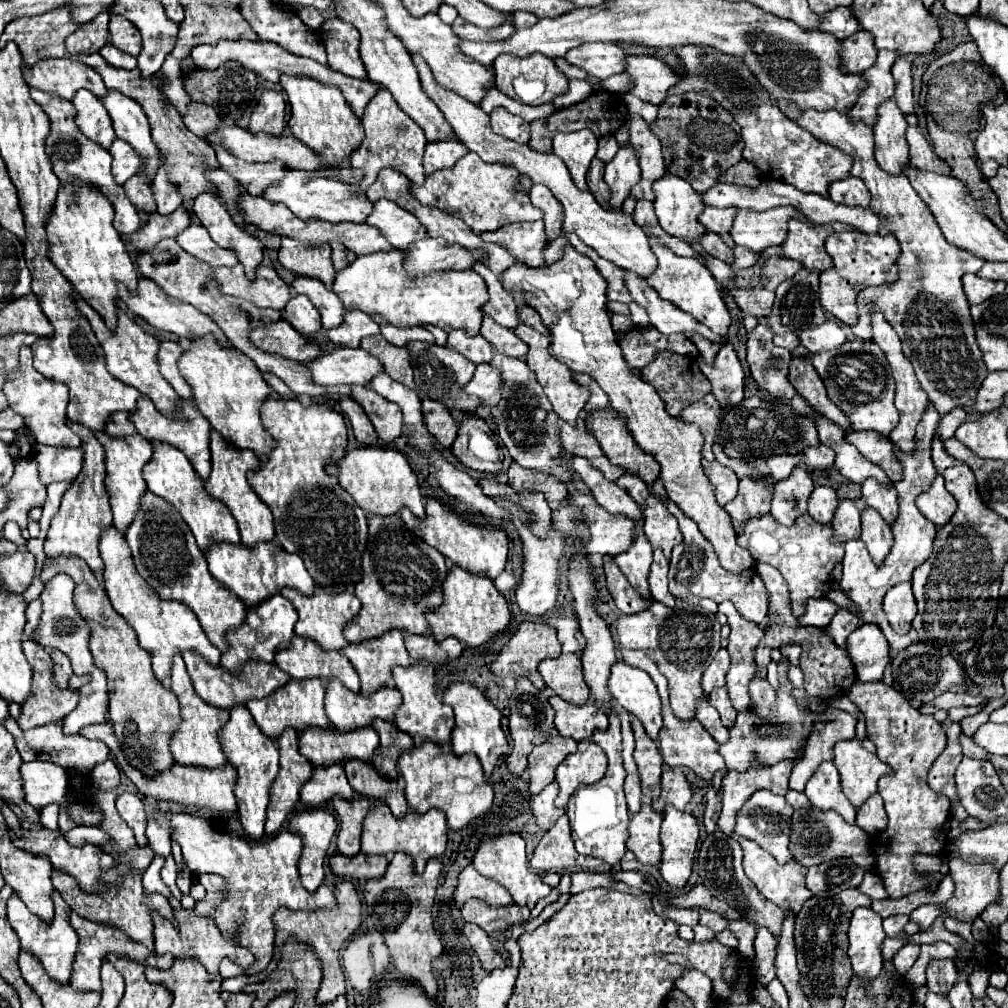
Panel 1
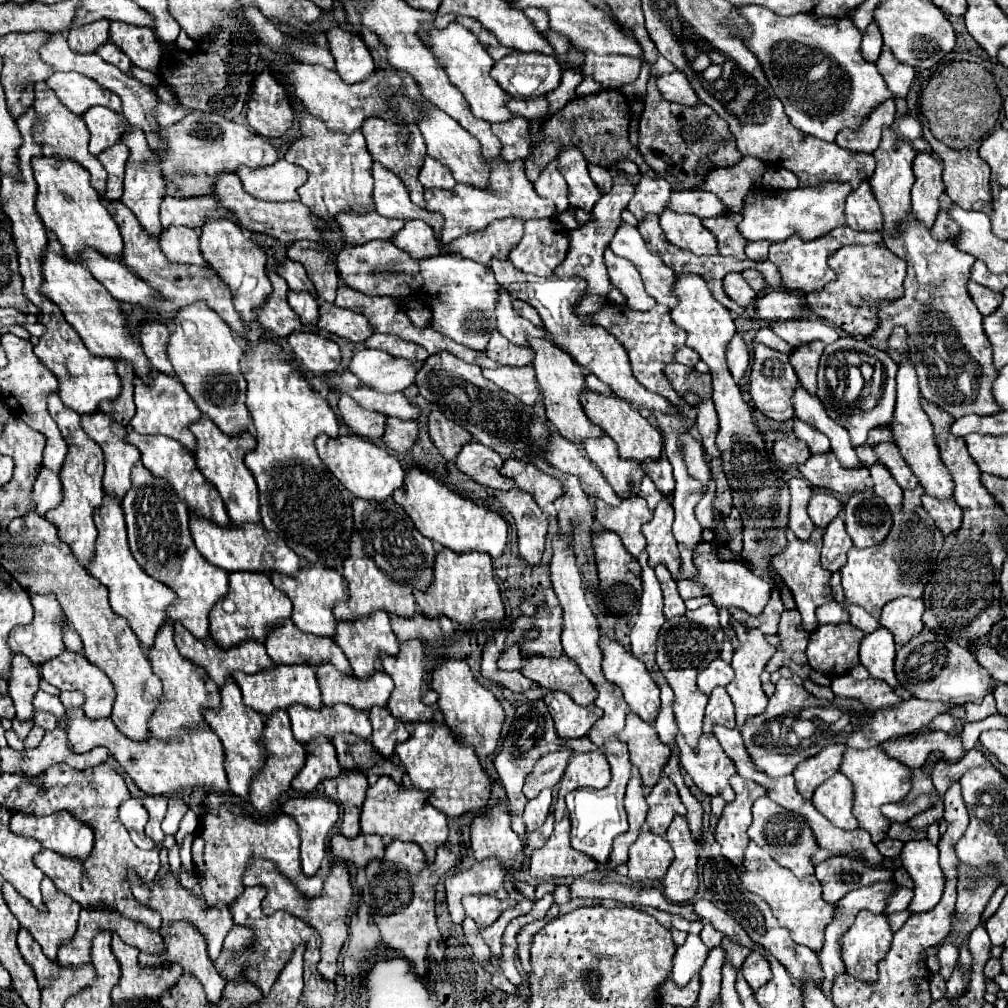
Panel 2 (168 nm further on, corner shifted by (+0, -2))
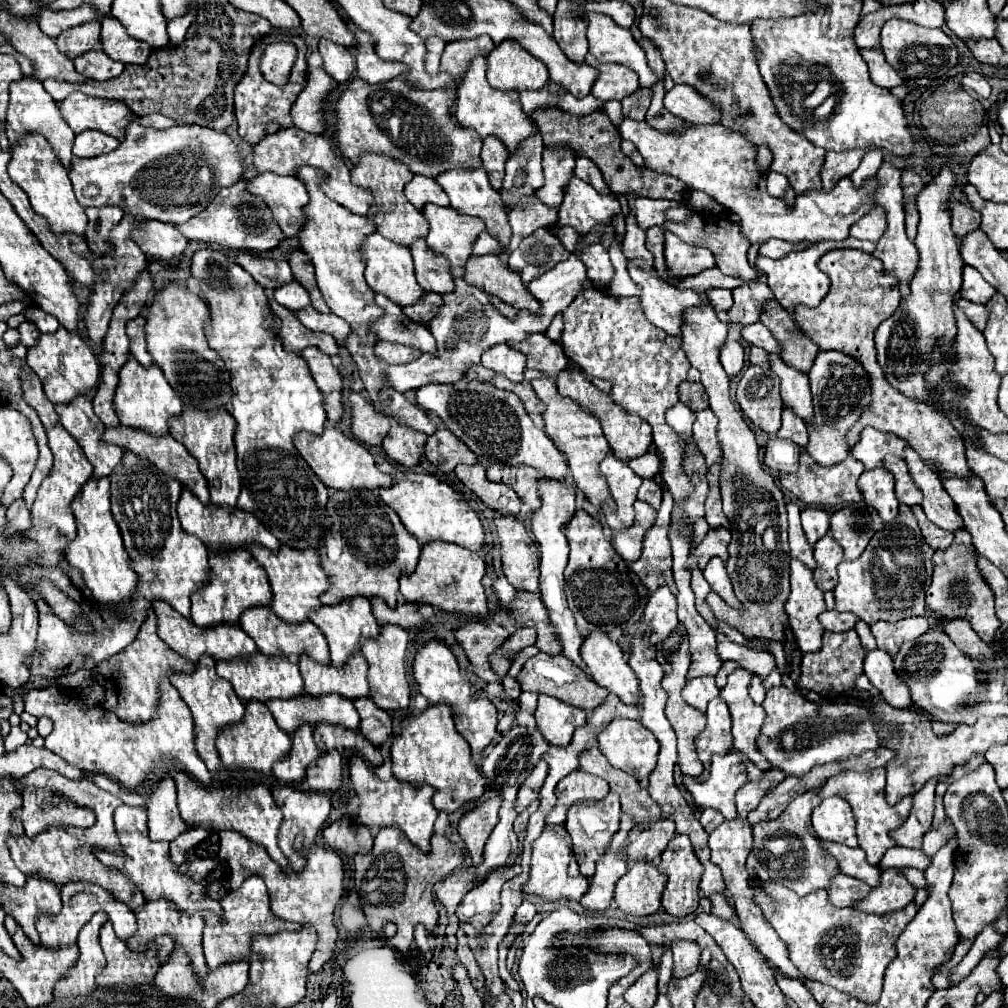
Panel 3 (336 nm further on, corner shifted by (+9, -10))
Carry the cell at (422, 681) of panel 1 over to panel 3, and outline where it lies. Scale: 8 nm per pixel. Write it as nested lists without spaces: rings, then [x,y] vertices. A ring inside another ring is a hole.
[[[383,624],[379,630],[377,638],[361,638],[361,654],[369,662],[369,688],[371,688],[371,698],[379,708],[383,710],[407,710],[409,706],[409,682],[405,674],[405,650],[407,650],[407,632],[395,624]]]

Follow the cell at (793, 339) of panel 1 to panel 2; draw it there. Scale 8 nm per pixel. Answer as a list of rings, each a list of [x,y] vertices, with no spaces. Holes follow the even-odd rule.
[[[760,328],[760,330],[758,330],[758,334],[756,334],[756,338],[758,338],[764,346],[774,348],[774,350],[784,352],[784,354],[790,354],[790,352],[794,350],[790,344],[786,344],[784,340],[780,340],[780,338],[770,330],[770,328]]]

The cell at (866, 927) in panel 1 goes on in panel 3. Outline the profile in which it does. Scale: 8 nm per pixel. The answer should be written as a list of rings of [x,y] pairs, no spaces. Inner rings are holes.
[[[779,882],[757,884],[755,902],[779,938],[787,944],[791,962],[805,978],[823,982],[867,1004],[875,1004],[879,1000],[885,968],[895,958],[895,940],[919,910],[915,902],[907,904],[903,910],[881,916],[859,912],[855,908],[839,910],[831,906],[825,890],[799,898]]]

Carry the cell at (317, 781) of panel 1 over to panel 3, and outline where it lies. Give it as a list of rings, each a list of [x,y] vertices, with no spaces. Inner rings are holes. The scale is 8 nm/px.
[[[301,724],[299,730],[291,734],[291,750],[289,756],[283,762],[275,762],[273,774],[283,784],[299,782],[305,776],[305,770],[309,764],[317,762],[319,750],[313,740],[313,728],[309,724]]]

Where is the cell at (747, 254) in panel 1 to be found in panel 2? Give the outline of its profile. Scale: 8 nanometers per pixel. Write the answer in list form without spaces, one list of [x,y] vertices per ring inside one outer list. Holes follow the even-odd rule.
[[[766,240],[748,242],[748,246],[746,246],[746,256],[748,256],[750,260],[754,260],[754,262],[766,260],[766,258],[768,258],[768,244],[770,244],[770,242],[766,242]]]

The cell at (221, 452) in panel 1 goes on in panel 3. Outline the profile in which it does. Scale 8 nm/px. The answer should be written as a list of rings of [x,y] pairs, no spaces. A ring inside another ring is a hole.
[[[185,406],[179,416],[173,416],[169,420],[169,434],[185,444],[185,448],[199,460],[199,468],[203,476],[207,478],[209,492],[211,492],[211,502],[217,506],[235,506],[237,496],[241,490],[241,478],[235,466],[235,444],[233,444],[233,434],[235,434],[235,420],[225,408],[215,408],[215,410],[197,410],[193,406]]]

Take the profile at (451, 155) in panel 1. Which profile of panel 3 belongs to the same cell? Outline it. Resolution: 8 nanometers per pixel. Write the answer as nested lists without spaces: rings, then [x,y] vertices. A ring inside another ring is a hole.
[[[415,176],[405,186],[405,196],[417,210],[423,210],[423,206],[427,202],[433,202],[439,206],[449,206],[449,198],[443,192],[443,188],[439,188],[439,184],[435,184],[435,180],[427,178],[427,176]]]

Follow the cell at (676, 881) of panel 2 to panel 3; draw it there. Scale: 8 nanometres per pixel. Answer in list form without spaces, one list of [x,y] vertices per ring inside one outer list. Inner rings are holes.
[[[677,834],[671,844],[667,844],[661,862],[659,862],[659,872],[667,876],[667,886],[663,892],[663,908],[665,912],[669,912],[671,916],[677,918],[685,918],[689,914],[693,914],[699,906],[699,882],[701,882],[701,874],[703,874],[703,866],[695,856],[695,850],[689,842],[687,836]]]

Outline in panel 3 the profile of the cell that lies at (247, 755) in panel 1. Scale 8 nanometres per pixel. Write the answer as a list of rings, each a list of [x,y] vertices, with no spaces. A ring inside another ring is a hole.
[[[201,656],[201,660],[195,664],[195,672],[191,672],[191,674],[171,674],[169,680],[179,690],[183,702],[191,710],[191,716],[193,716],[193,722],[195,722],[195,750],[197,750],[199,756],[203,756],[203,762],[207,764],[209,772],[215,774],[215,770],[221,764],[219,752],[215,748],[217,730],[223,728],[223,726],[237,724],[243,718],[245,706],[239,700],[239,696],[235,694],[233,686],[227,680],[217,676],[215,660],[211,656]]]

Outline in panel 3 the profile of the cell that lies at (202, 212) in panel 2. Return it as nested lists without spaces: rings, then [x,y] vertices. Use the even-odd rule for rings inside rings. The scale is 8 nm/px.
[[[239,180],[237,184],[229,188],[221,188],[221,192],[215,196],[215,200],[201,210],[197,216],[187,220],[185,224],[179,224],[177,228],[189,238],[189,240],[201,240],[207,244],[217,244],[231,250],[253,250],[253,252],[265,252],[273,250],[281,244],[285,234],[281,232],[279,224],[275,222],[271,210],[267,204],[247,192],[247,180]]]

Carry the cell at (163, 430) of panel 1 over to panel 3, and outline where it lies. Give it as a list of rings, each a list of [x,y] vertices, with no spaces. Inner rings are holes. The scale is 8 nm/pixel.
[[[131,354],[127,358],[127,362],[123,364],[123,368],[119,370],[119,384],[115,390],[113,408],[115,408],[121,424],[147,430],[153,436],[167,434],[167,420],[171,416],[177,416],[183,410],[179,396],[173,392],[173,388],[165,380],[161,368],[157,364],[141,366]]]

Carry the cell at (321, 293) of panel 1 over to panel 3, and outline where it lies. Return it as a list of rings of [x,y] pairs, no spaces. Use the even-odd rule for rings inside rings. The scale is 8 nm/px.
[[[239,252],[235,256],[235,262],[243,266],[267,292],[273,292],[279,288],[279,284],[287,284],[293,280],[291,268],[287,262],[271,260],[271,258],[259,258],[247,252]]]

